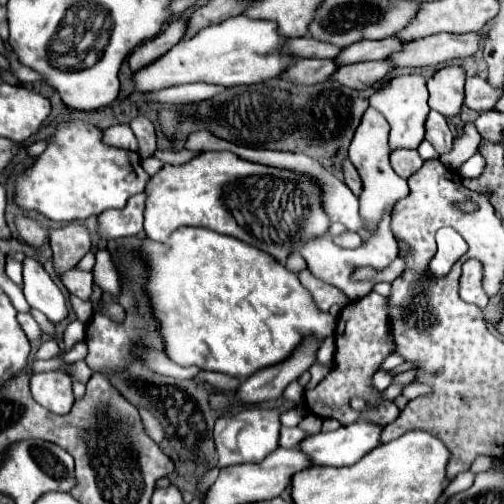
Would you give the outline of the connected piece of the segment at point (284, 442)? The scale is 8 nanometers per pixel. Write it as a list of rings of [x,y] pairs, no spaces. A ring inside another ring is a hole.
[[[281,427],[281,437],[279,437],[279,445],[281,447],[299,447],[299,443],[307,437],[309,433],[305,433],[303,429],[299,427]]]

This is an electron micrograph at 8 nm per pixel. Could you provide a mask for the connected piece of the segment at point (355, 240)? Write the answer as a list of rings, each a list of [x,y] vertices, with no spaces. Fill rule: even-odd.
[[[345,233],[345,235],[335,237],[335,243],[337,243],[337,245],[341,245],[341,247],[355,249],[357,245],[361,245],[361,237],[359,237],[359,235],[355,235],[355,233]]]

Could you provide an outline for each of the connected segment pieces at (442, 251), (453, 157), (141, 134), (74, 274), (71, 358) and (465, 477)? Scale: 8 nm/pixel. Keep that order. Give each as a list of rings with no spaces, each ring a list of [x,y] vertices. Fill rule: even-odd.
[[[439,229],[436,242],[437,255],[429,263],[429,275],[433,275],[433,279],[443,279],[453,263],[467,251],[467,243],[455,229]]]
[[[467,123],[463,127],[463,133],[455,139],[453,149],[447,155],[441,155],[441,163],[447,165],[453,171],[459,171],[459,167],[477,153],[477,148],[481,137],[474,125],[474,123]]]
[[[135,117],[135,119],[131,121],[131,129],[133,129],[133,133],[135,133],[137,141],[139,141],[139,155],[141,155],[141,157],[153,155],[153,151],[155,151],[155,141],[157,141],[153,123],[151,123],[147,117]]]
[[[77,265],[63,271],[59,275],[59,281],[65,285],[65,289],[71,293],[71,295],[77,295],[81,299],[89,299],[91,295],[91,287],[93,287],[93,273],[91,271],[83,271],[79,269]]]
[[[77,343],[69,353],[65,353],[61,359],[65,359],[67,363],[75,363],[79,359],[83,359],[87,355],[87,343]]]
[[[465,471],[465,473],[459,473],[451,483],[449,483],[449,487],[445,489],[445,493],[443,493],[443,497],[441,497],[441,501],[445,501],[447,497],[451,497],[453,493],[457,493],[457,491],[465,491],[465,489],[469,489],[471,485],[473,485],[473,473],[471,471]]]

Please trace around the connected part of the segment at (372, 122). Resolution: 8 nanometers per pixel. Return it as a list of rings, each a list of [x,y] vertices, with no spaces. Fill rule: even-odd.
[[[367,109],[361,125],[355,131],[355,137],[351,141],[349,147],[349,159],[351,163],[357,167],[361,181],[363,181],[363,193],[359,197],[361,203],[361,215],[367,223],[367,227],[361,231],[361,237],[369,237],[369,233],[375,231],[375,227],[379,225],[383,213],[387,207],[393,207],[397,203],[397,199],[407,197],[409,195],[409,187],[407,187],[407,179],[399,177],[389,163],[389,143],[387,143],[387,135],[389,135],[389,123],[385,119],[381,119],[381,115],[375,109]]]

